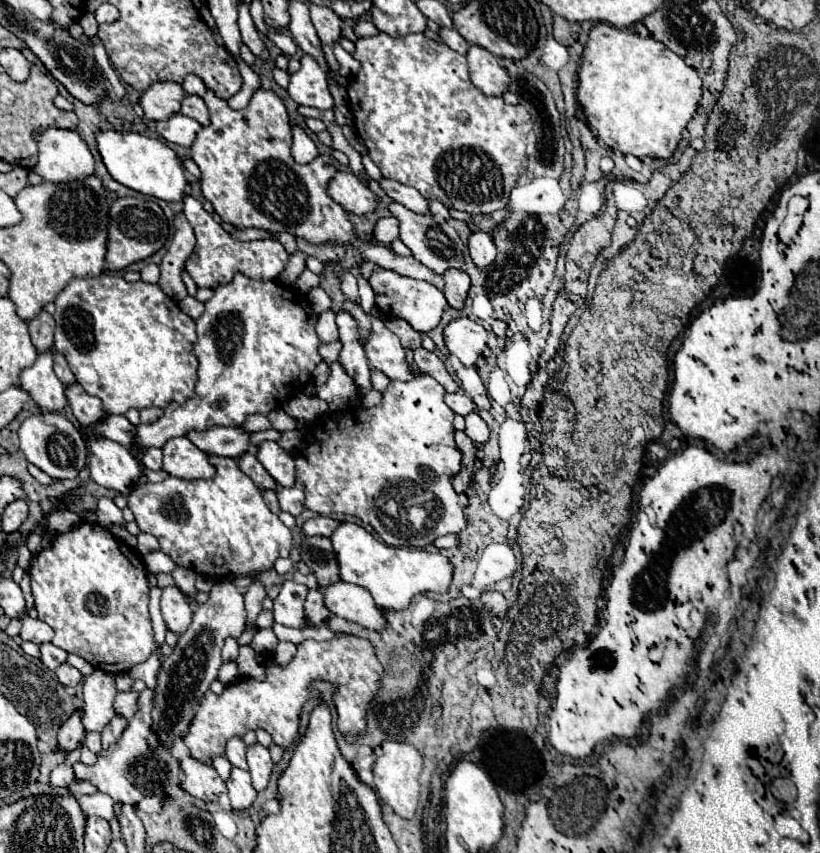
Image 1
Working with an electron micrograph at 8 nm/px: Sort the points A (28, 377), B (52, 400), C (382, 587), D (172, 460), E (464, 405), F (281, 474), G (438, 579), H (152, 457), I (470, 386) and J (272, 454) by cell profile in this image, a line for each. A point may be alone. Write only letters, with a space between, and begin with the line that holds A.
A B
C G
D
E
F J
H
I

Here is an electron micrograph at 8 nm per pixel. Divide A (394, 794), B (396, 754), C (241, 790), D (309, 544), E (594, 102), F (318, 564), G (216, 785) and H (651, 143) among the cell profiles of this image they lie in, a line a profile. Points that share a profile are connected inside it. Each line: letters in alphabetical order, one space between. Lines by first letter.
A B
C
D F
E H
G

